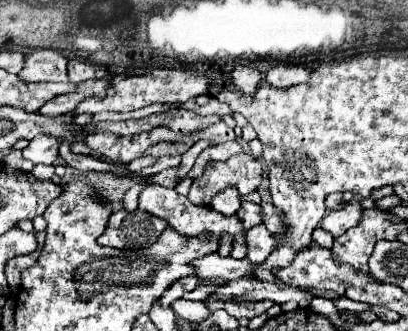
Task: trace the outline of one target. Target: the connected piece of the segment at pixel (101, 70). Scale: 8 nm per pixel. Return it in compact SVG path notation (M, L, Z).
M69 60L69 80L79 84L85 80L99 80L107 76L107 68L105 66L95 66L95 64L87 64L81 60Z

